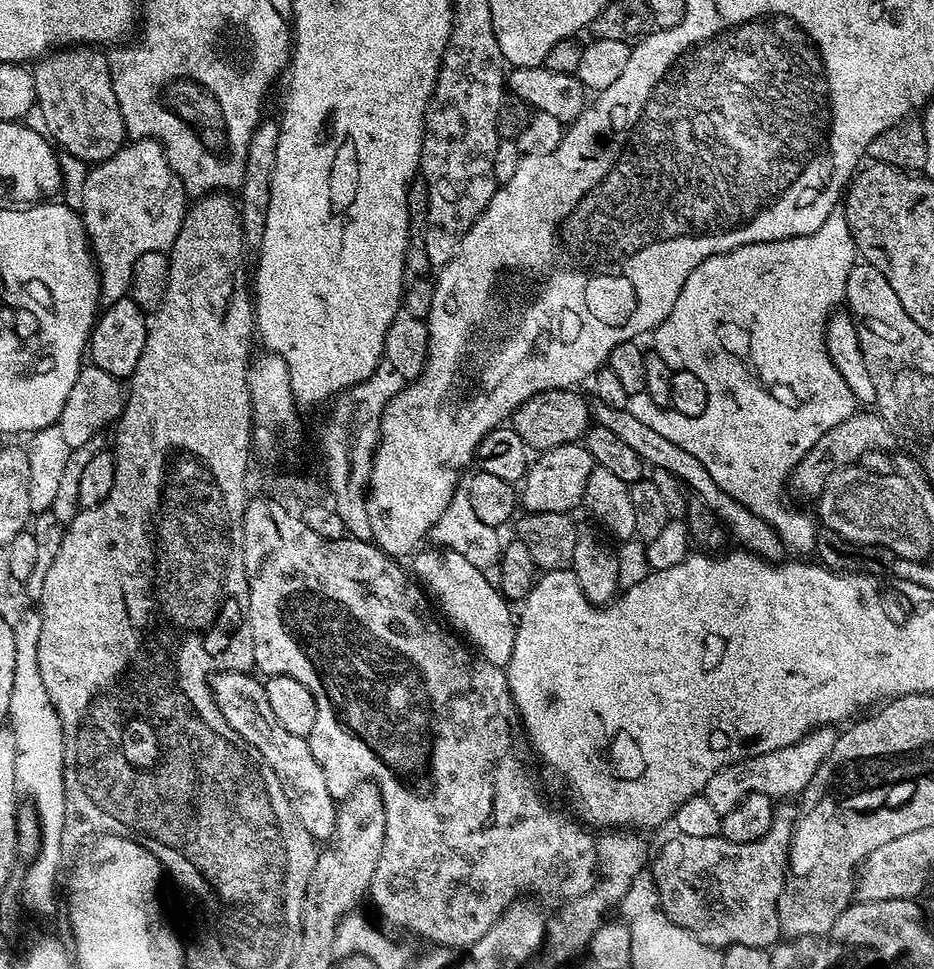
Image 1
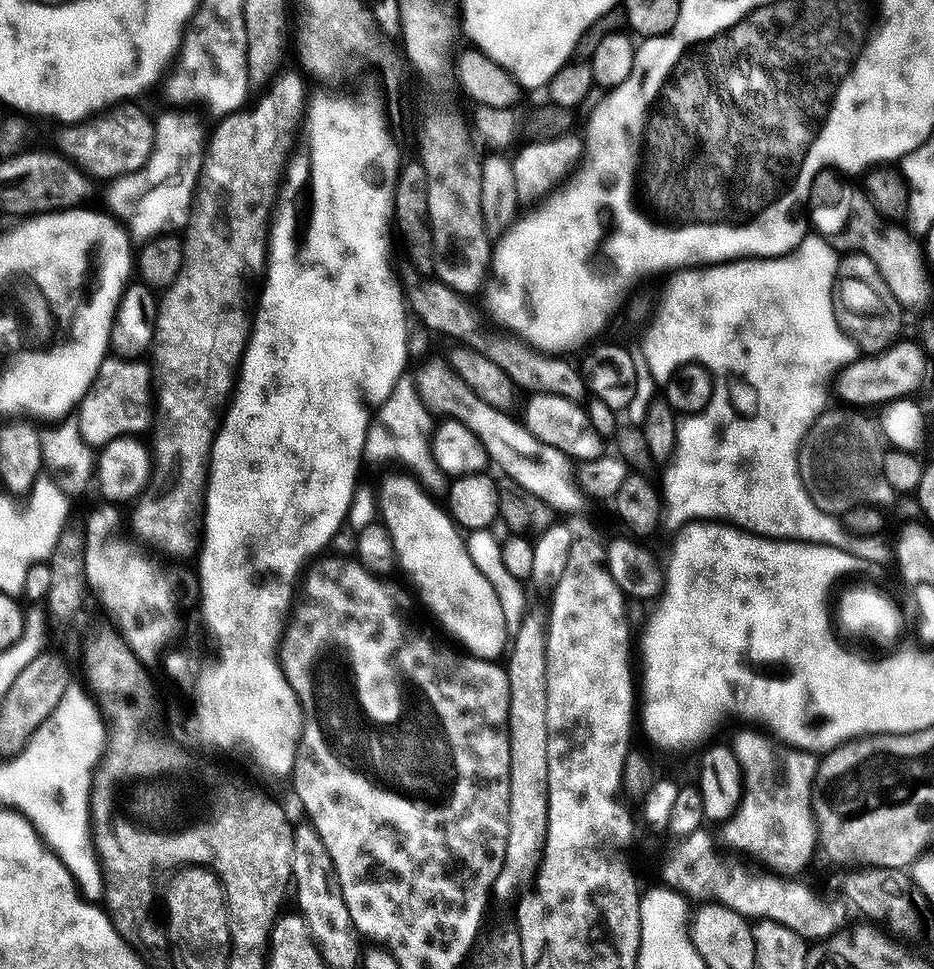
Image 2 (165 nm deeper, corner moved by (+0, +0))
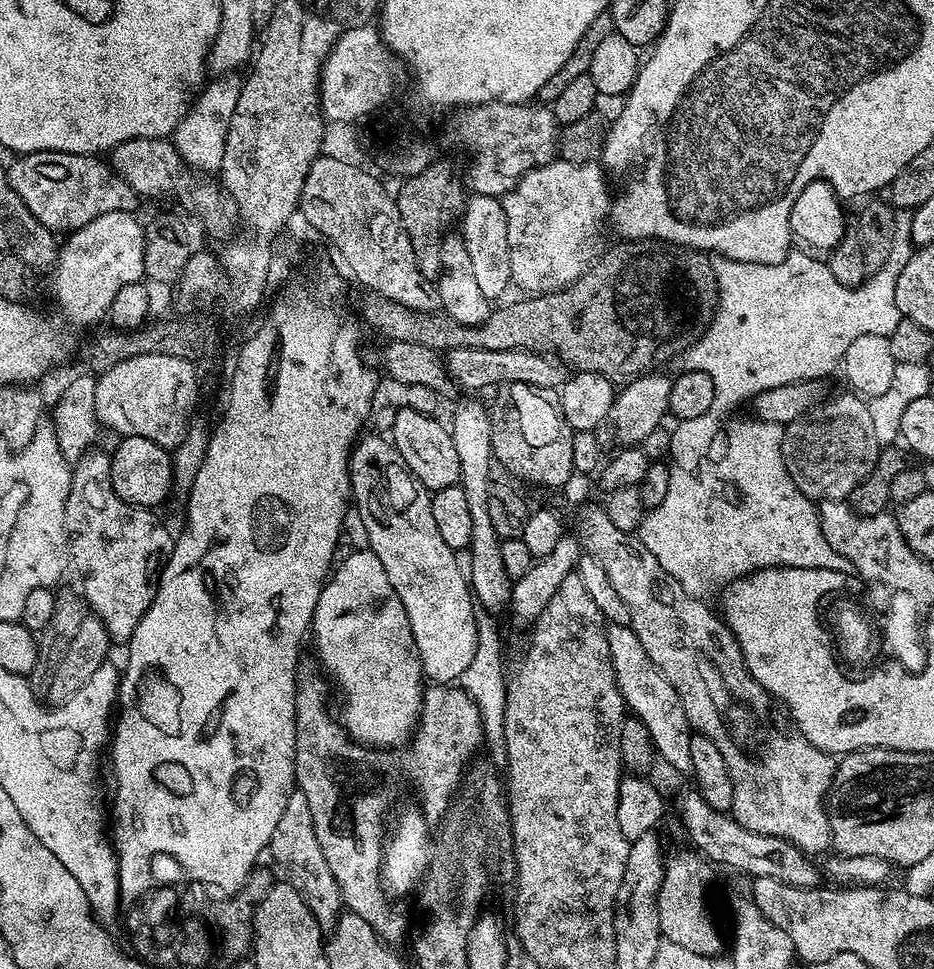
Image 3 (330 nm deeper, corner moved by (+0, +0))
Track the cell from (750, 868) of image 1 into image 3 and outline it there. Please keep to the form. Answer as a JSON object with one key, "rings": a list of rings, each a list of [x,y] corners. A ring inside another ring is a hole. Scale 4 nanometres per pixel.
{"rings":[[[634,534],[631,540],[624,540],[624,548],[628,548],[628,552],[624,552],[620,560],[624,560],[624,568],[632,568],[632,572],[620,572],[620,584],[614,585],[614,590],[620,596],[628,596],[628,600],[636,600],[636,604],[630,607],[630,626],[642,642],[650,662],[658,666],[666,682],[670,682],[670,686],[674,686],[680,695],[689,725],[697,733],[712,739],[714,746],[722,750],[734,782],[734,802],[730,815],[746,830],[789,840],[809,854],[817,854],[824,847],[827,849],[832,842],[832,830],[826,797],[836,774],[837,761],[811,744],[776,697],[771,696],[752,677],[740,643],[723,619],[717,613],[715,616],[704,605],[707,603],[703,599],[691,596],[674,577],[666,574],[666,570],[658,566],[658,558],[646,550],[639,535]]]}

